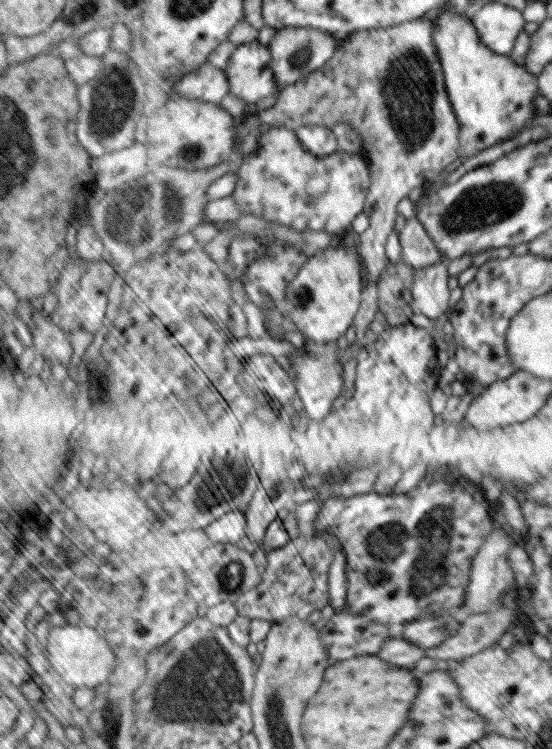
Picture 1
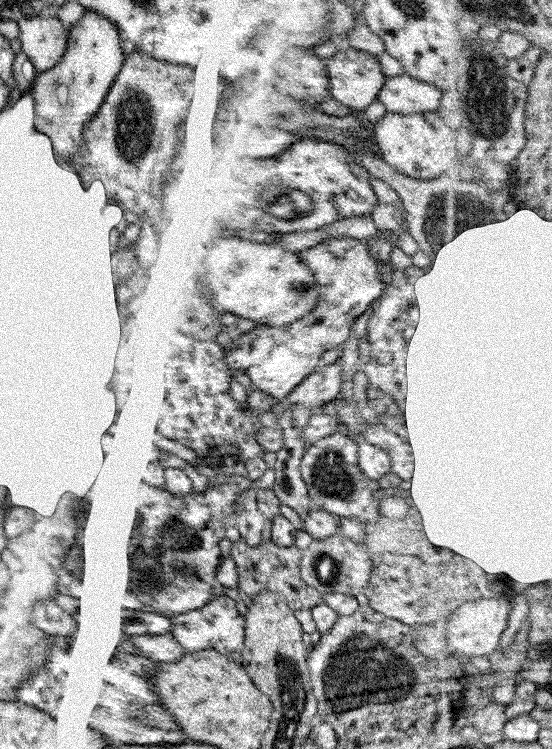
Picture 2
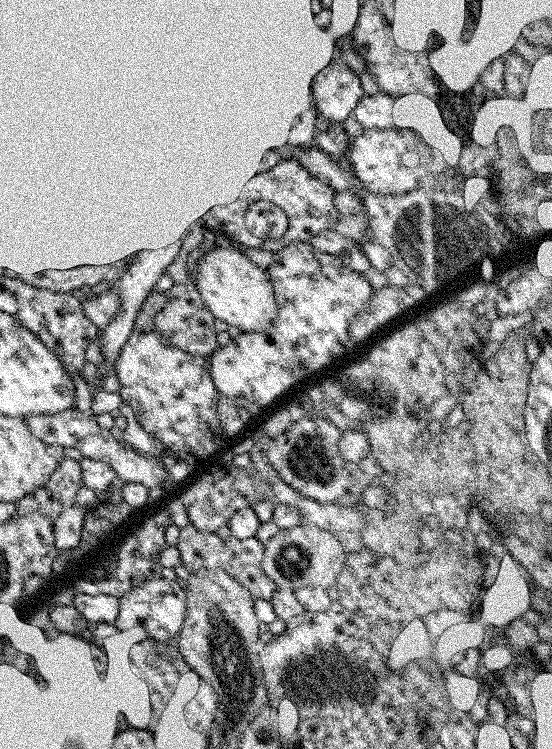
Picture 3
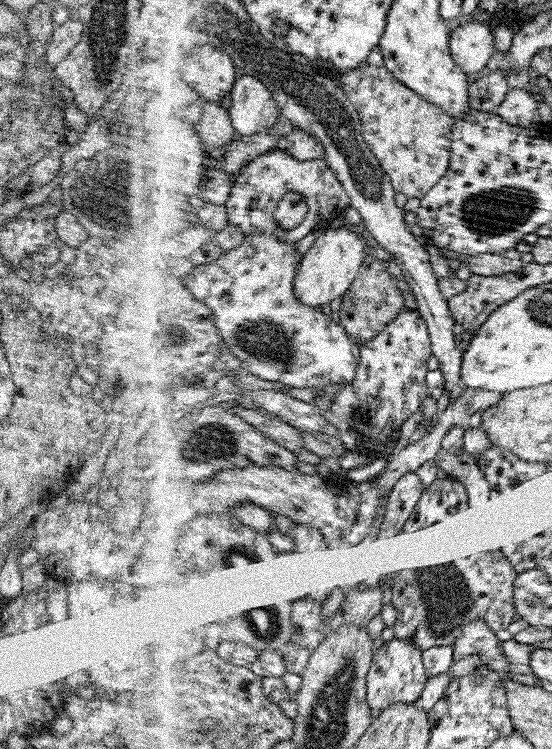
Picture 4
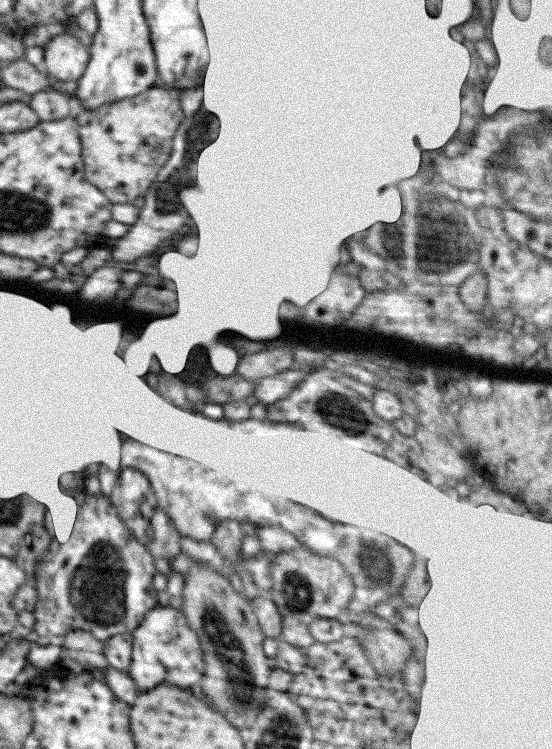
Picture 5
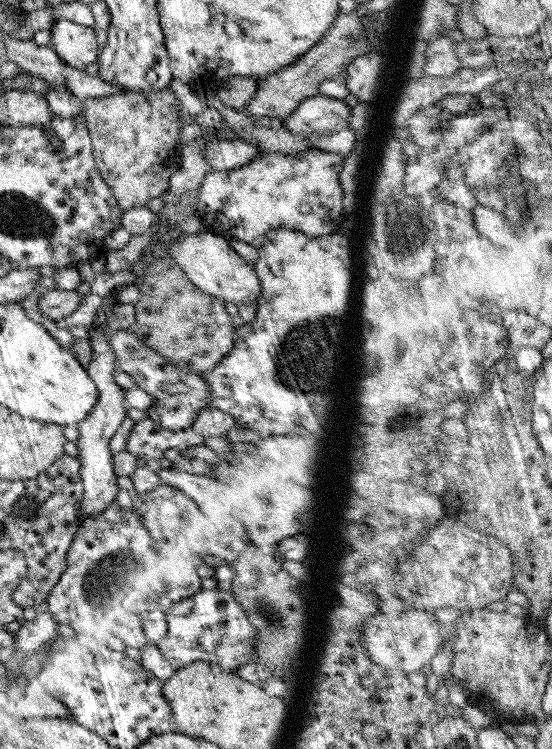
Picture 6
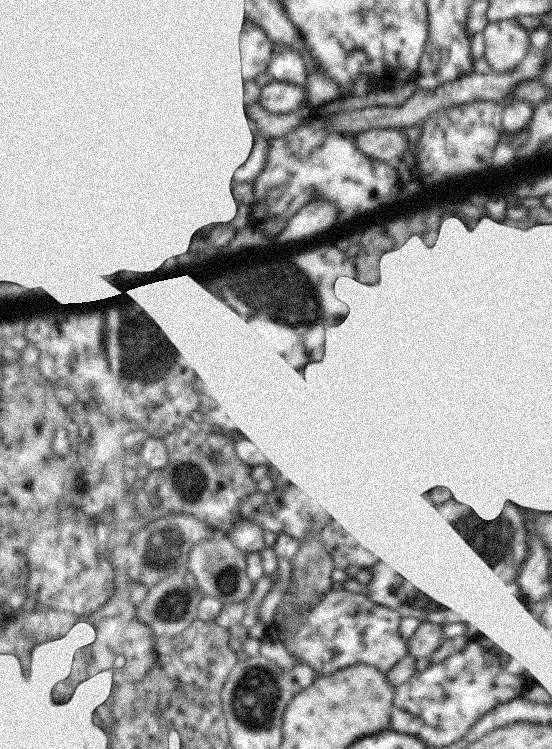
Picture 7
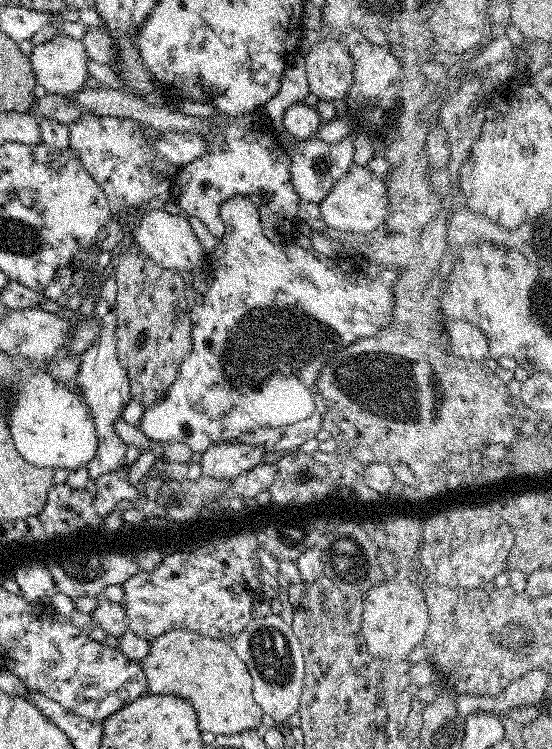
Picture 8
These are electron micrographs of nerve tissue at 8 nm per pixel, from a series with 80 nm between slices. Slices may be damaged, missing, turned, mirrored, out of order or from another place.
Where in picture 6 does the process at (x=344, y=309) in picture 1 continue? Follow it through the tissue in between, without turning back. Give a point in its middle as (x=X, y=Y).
(x=215, y=269)

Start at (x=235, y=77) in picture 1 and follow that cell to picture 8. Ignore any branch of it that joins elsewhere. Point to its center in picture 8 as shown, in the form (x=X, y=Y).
(x=327, y=65)

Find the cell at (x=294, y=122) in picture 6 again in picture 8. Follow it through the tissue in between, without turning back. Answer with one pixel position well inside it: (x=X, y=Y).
(x=300, y=122)

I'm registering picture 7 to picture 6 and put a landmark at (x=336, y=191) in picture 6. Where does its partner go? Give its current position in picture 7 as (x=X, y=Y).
(x=260, y=183)

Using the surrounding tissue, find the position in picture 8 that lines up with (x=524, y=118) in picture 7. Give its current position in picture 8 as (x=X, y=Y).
(x=46, y=128)

